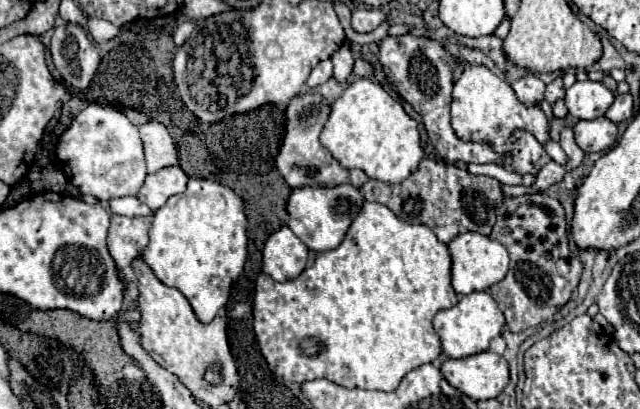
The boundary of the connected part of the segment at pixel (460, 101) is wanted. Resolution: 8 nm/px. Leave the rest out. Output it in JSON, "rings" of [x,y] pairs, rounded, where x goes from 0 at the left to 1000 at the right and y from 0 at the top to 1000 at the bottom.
{"rings":[[[730,161],[708,215],[708,249],[705,249],[705,308],[720,342],[736,347],[761,347],[770,352],[773,367],[786,372],[798,352],[798,328],[805,318],[827,318],[839,333],[845,352],[858,337],[858,303],[845,269],[845,259],[820,259],[808,244],[802,215],[770,181],[758,161]]]}

